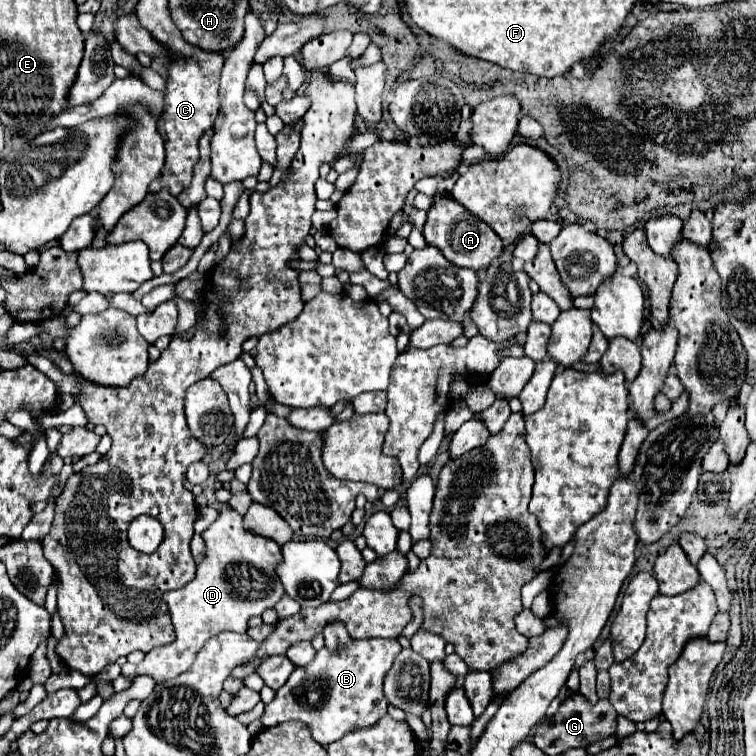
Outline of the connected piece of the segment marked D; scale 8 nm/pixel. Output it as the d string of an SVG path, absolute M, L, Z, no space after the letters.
M235 509L219 511L217 519L203 531L201 537L205 541L205 555L197 563L195 579L177 591L167 591L163 597L169 605L177 633L175 643L149 651L139 665L125 663L125 679L133 681L139 675L149 675L161 683L185 673L209 637L215 637L221 631L245 633L251 617L261 615L285 595L275 573L275 567L281 561L279 545L267 537L249 533L243 527L243 517Z

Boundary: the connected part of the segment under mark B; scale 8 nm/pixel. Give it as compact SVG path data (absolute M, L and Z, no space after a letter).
M351 639L341 653L329 653L329 649L323 647L309 665L297 667L277 691L275 699L265 705L261 715L263 727L299 719L309 725L313 739L325 747L339 741L345 733L375 725L389 707L383 695L383 679L399 651L401 645L397 639Z

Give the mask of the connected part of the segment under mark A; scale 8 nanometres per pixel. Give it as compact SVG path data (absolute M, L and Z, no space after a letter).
M449 191L437 193L431 209L427 211L423 235L425 235L427 243L439 247L441 253L445 257L449 257L449 261L453 265L469 267L473 271L487 269L491 265L491 261L497 259L503 251L503 241L499 239L499 235L489 225L485 225L479 217L473 217L473 213L469 213L463 205L457 205L457 201L453 201Z

